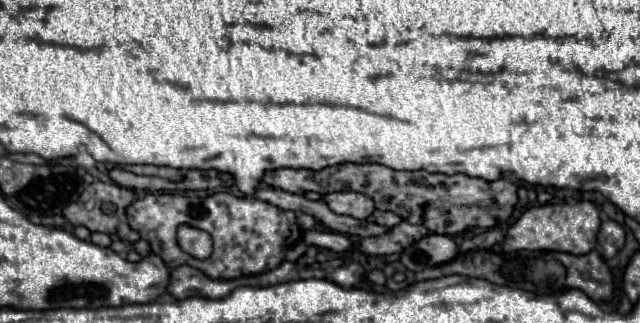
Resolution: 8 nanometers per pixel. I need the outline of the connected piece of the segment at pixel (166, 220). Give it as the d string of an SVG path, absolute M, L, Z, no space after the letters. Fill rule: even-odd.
M165 192L147 194L145 198L129 206L127 218L129 218L129 226L137 230L141 238L147 238L151 242L153 252L161 254L169 268L189 264L205 272L209 278L239 278L239 276L273 270L283 262L287 246L295 244L301 238L301 228L297 224L295 212L289 212L289 210L281 212L281 210L275 210L275 206L267 206L267 202L261 202L257 198L233 196L229 192L215 192L203 198L201 196L191 198L183 194L165 194ZM183 222L195 228L201 228L213 236L213 252L209 258L197 260L177 246L175 230Z

